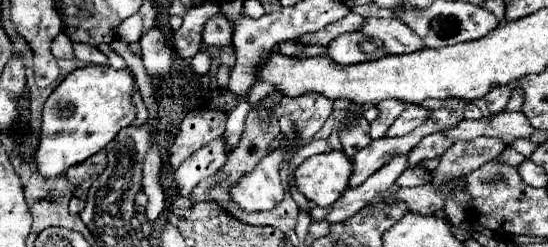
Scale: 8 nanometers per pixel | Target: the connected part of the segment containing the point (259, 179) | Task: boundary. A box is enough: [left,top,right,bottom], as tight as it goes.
[232,150,286,212]

